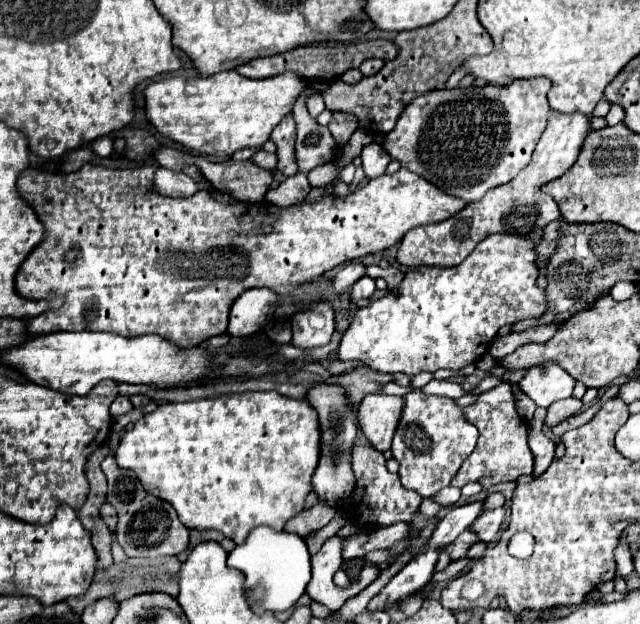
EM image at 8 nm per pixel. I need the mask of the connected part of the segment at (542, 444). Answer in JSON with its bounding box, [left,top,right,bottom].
[528,407,556,476]

